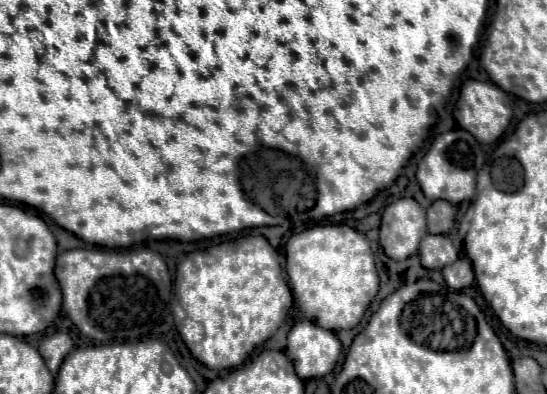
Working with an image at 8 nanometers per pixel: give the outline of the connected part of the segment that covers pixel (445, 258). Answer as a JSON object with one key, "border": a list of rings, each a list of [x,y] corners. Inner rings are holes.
{"border":[[[428,234],[420,242],[420,262],[424,268],[434,270],[434,268],[444,268],[452,264],[458,258],[458,252],[448,236],[442,234]]]}

